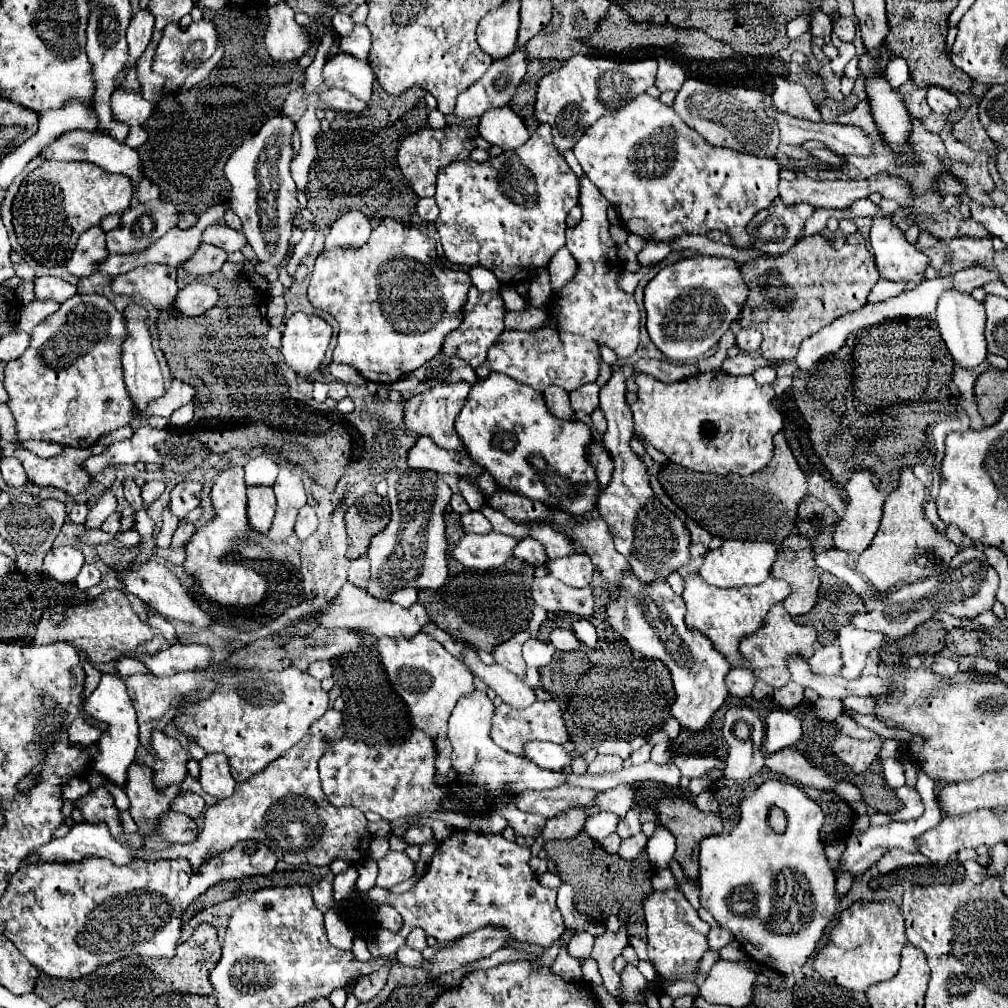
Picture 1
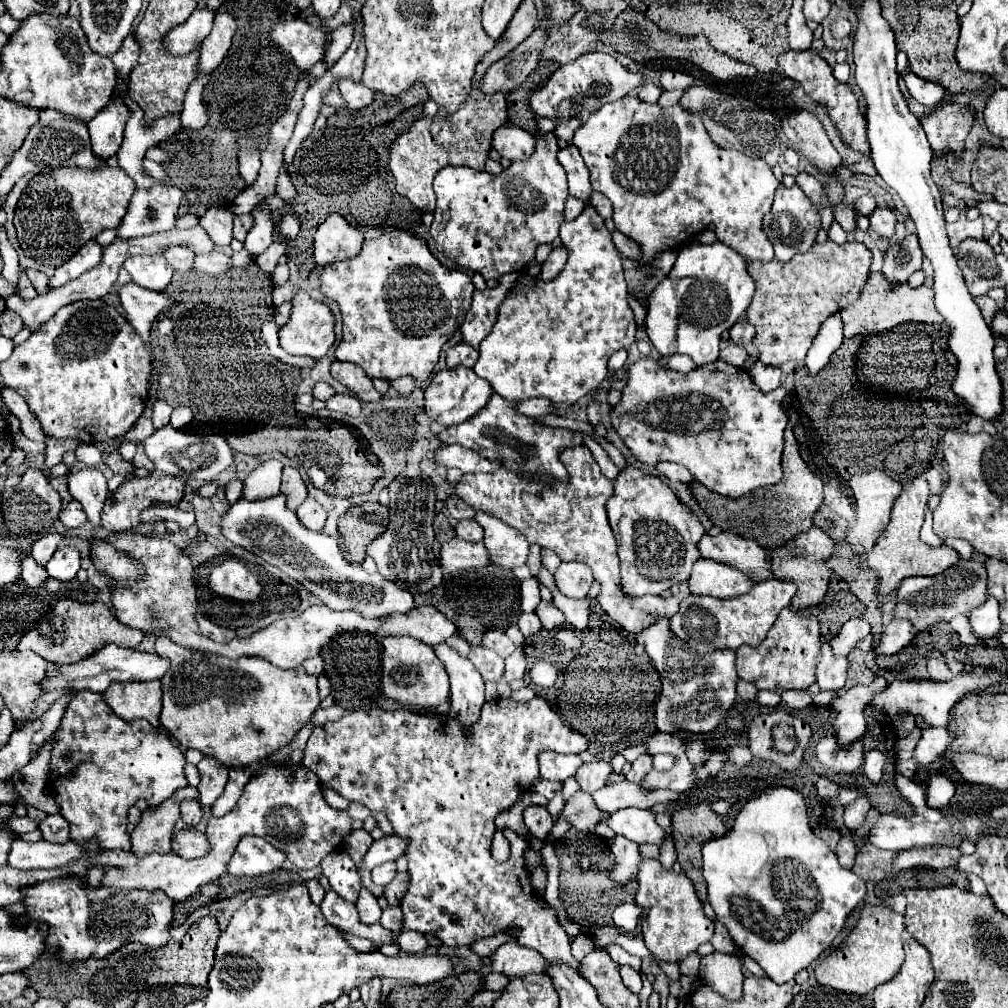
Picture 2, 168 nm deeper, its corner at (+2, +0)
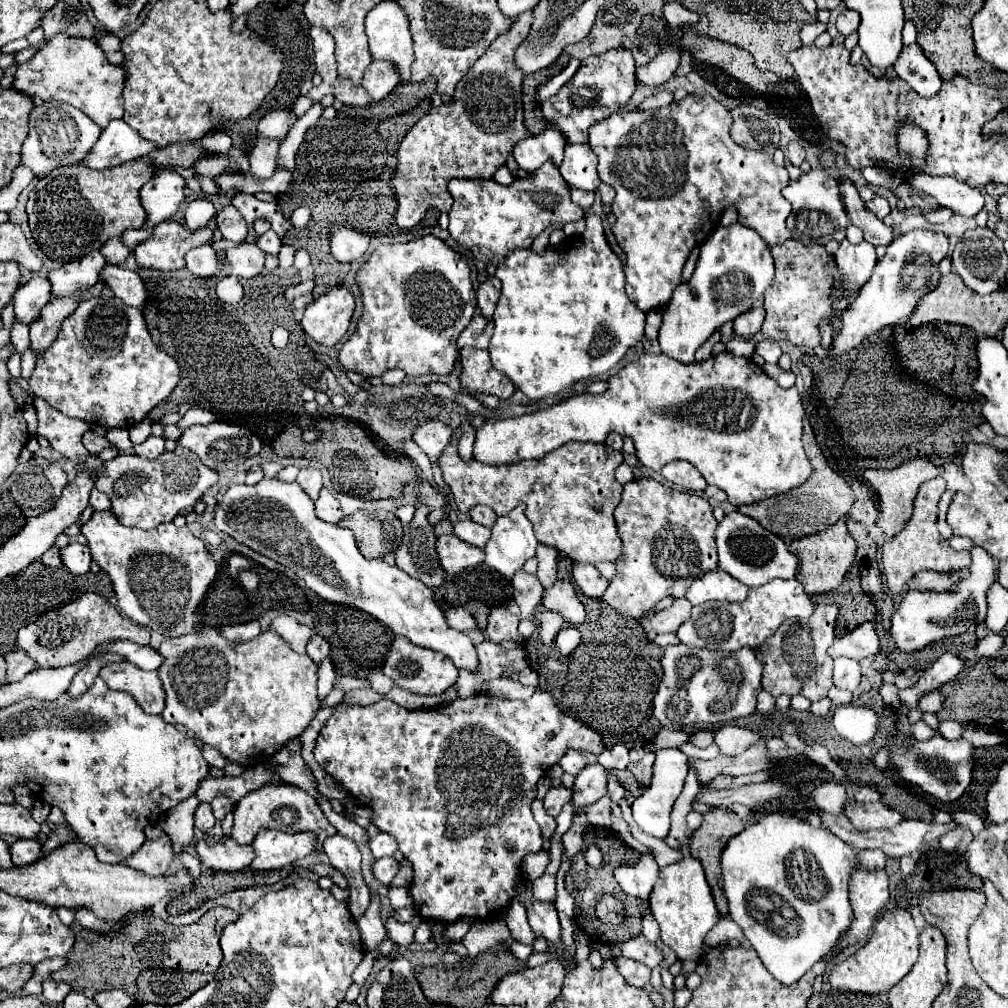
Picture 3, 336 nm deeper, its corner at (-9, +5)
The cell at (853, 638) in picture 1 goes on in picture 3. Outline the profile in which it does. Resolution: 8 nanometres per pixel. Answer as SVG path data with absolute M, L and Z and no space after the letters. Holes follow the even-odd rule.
M974 545L970 549L972 553L972 565L970 565L970 575L960 581L960 585L954 591L946 593L932 593L932 591L914 591L910 589L898 611L892 615L892 627L890 635L896 643L896 649L904 653L918 651L926 647L932 641L952 637L966 633L972 623L982 623L986 617L986 591L994 581L994 559L984 551L982 547Z

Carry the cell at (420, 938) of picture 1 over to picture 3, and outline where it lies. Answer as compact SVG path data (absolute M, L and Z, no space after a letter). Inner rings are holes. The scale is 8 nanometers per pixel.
M422 921L418 927L416 927L416 933L414 933L414 941L416 943L428 943L432 937L432 929L430 929L430 923L428 921Z

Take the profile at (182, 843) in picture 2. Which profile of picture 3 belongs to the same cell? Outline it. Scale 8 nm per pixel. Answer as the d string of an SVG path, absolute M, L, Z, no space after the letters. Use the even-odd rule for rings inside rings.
M204 835L196 843L196 853L204 867L220 869L220 871L242 871L252 861L252 847L238 845L230 837L216 837Z

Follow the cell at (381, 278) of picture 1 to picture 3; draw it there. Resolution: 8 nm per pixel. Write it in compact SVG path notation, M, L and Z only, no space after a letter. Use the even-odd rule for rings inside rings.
M434 235L376 247L356 273L356 285L362 293L362 317L356 325L356 333L340 349L340 365L364 377L380 377L388 369L402 369L406 377L450 375L458 353L456 339L468 327L476 311L477 276L477 268L468 265L464 255L452 251Z

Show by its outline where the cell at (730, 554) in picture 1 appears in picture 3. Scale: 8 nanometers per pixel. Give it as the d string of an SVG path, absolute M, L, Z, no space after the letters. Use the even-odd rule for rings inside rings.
M716 569L716 571L706 571L700 579L696 579L688 593L686 599L692 605L700 605L710 599L720 599L720 601L744 601L748 595L748 585L738 583L732 579L726 571Z

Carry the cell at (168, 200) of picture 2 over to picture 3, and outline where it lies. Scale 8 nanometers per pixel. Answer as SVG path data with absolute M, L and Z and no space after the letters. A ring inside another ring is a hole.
M162 171L158 175L154 175L140 191L140 201L142 201L142 207L146 211L146 227L148 229L154 229L156 225L168 221L180 207L180 203L184 201L184 177L174 173L174 171Z

